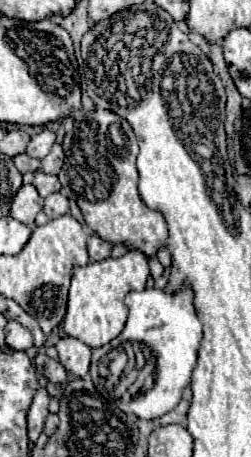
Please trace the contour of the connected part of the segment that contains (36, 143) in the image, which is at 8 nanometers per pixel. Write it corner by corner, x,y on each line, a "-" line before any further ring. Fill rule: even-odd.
46,128
46,130
42,130
40,134
36,134
36,136
30,140
30,144
28,144
28,148
26,148
26,154
32,156
32,158
42,160
42,158
50,152
54,140
56,140
56,134

